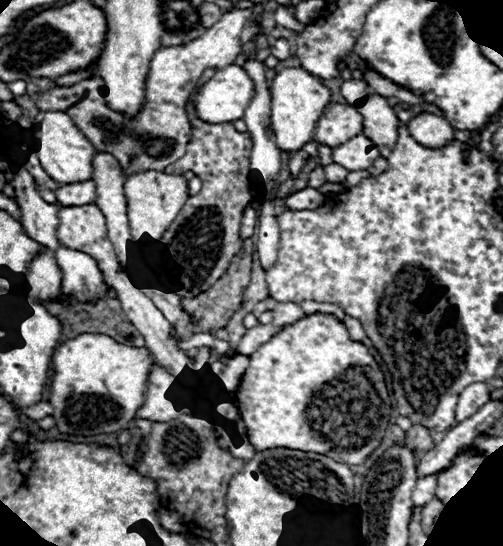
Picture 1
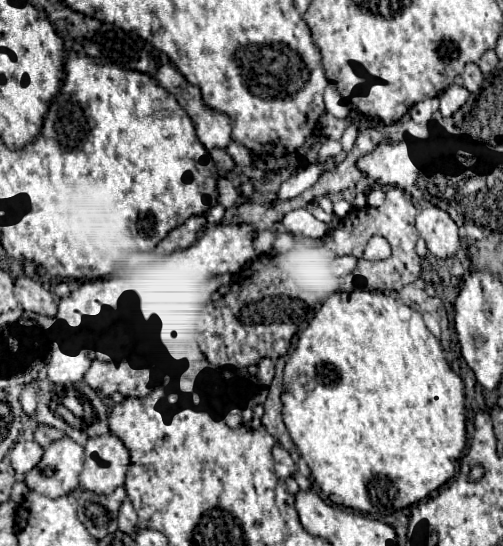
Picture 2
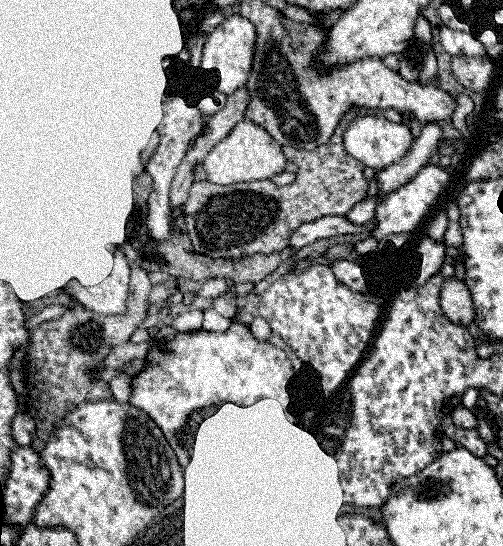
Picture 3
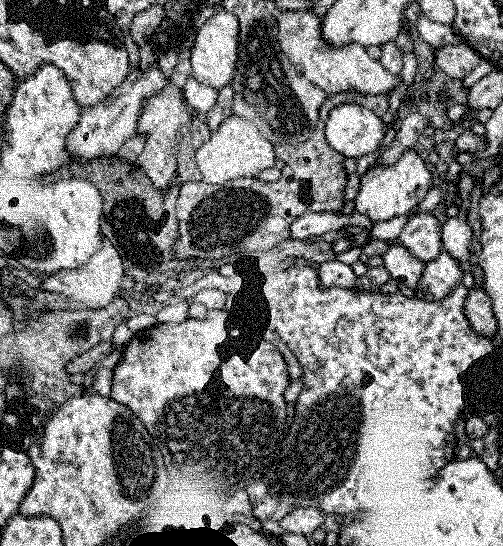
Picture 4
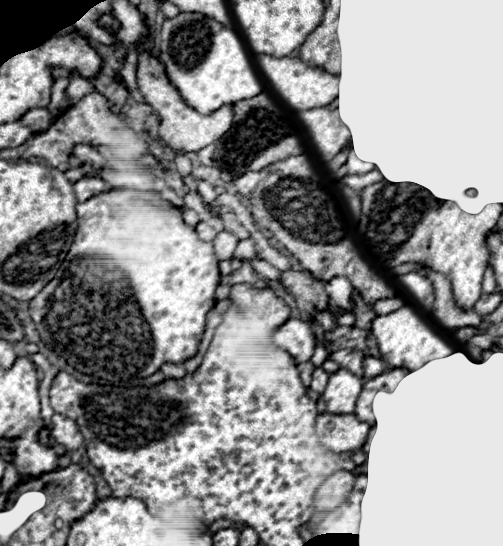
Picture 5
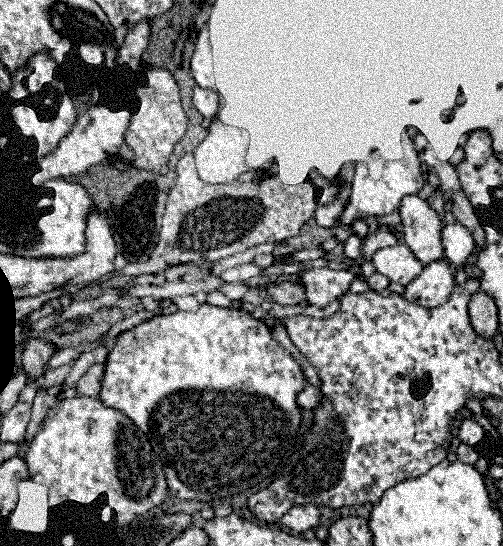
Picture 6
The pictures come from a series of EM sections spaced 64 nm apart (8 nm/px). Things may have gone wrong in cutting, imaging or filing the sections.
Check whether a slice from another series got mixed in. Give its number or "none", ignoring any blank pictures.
2

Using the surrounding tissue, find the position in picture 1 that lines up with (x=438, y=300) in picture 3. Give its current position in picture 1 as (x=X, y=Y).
(x=419, y=143)

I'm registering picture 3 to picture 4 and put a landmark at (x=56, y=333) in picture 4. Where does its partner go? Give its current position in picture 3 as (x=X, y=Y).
(x=63, y=336)

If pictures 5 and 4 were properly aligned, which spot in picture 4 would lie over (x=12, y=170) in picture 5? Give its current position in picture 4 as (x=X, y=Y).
(x=46, y=438)

